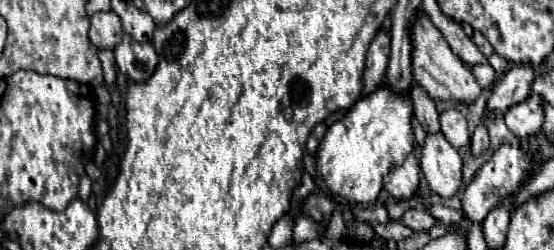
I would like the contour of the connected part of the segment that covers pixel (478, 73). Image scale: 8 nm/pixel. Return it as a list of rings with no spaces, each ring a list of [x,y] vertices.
[[[476,64],[476,66],[472,66],[472,74],[474,74],[476,82],[482,88],[492,88],[494,82],[496,82],[496,78],[498,78],[496,70],[490,64]]]

